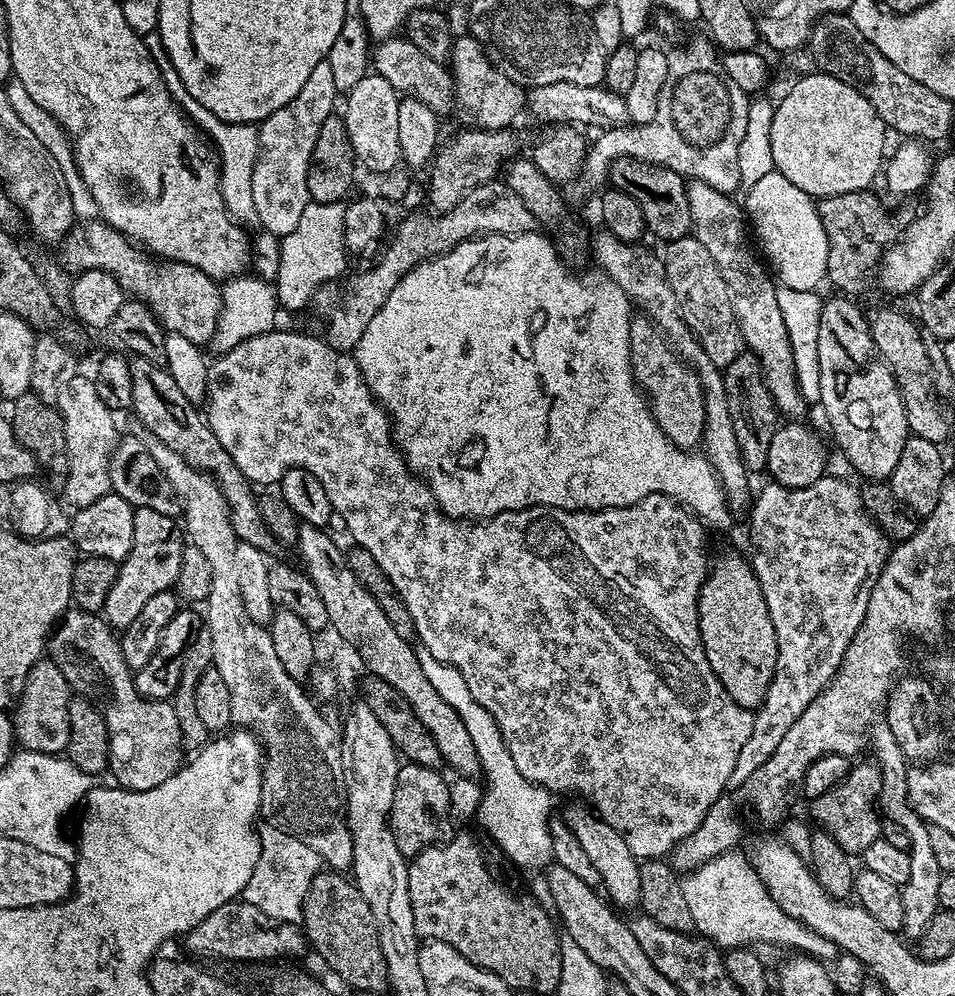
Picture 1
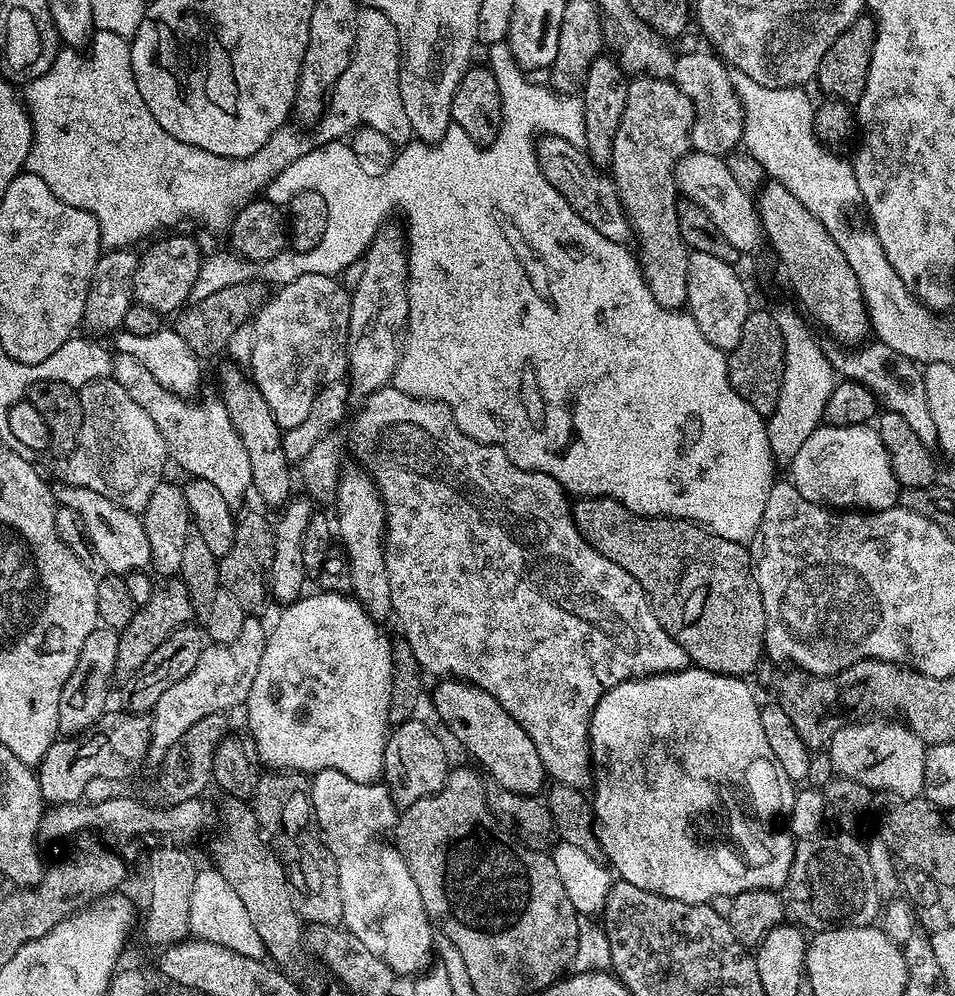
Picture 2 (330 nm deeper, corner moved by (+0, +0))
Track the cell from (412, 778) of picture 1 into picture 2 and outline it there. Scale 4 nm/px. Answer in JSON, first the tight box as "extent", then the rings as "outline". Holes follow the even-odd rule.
{"extent":[382,718,449,809],"outline":[[[420,718],[402,722],[389,731],[388,741],[384,744],[382,780],[387,784],[397,809],[406,809],[418,802],[418,798],[426,798],[442,790],[449,771],[448,752],[444,749],[443,742],[420,721]]]}

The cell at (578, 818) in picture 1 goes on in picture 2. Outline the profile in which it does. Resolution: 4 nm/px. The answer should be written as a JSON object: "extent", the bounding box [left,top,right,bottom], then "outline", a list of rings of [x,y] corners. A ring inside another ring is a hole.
{"extent":[432,678,546,796],"outline":[[[440,678],[435,683],[432,704],[449,734],[481,764],[479,767],[485,773],[488,771],[492,775],[495,783],[523,796],[536,796],[539,788],[545,787],[546,773],[542,758],[523,726],[490,693],[478,686],[455,678]]]}

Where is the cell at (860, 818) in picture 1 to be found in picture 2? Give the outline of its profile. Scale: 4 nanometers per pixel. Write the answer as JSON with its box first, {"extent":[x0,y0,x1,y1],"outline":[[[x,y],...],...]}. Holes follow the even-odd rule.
{"extent":[826,718,926,798],"outline":[[[864,718],[847,724],[833,734],[826,751],[836,776],[862,782],[873,793],[893,792],[896,798],[916,798],[924,791],[926,745],[899,719]]]}

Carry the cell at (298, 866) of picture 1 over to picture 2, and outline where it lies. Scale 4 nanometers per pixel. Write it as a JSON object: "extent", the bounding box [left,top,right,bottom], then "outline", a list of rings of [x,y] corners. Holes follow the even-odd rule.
{"extent":[190,867,266,960],"outline":[[[215,867],[197,871],[194,882],[194,894],[190,898],[190,932],[195,939],[217,943],[227,950],[248,958],[264,960],[266,953],[262,946],[262,938],[258,938],[258,930],[254,930],[254,922],[250,922],[250,914],[246,914],[246,906],[242,906],[242,898],[234,894],[230,882],[222,878]]]}

